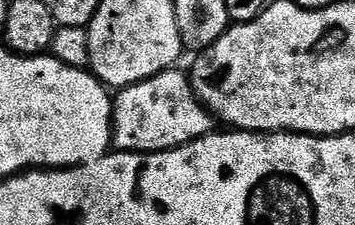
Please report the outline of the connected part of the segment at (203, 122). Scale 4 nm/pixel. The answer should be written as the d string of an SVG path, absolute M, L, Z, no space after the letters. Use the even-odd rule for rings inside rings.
M180 69L163 71L133 87L123 88L112 104L112 141L120 153L151 153L171 151L199 139L210 120L207 110L199 102L194 83Z

